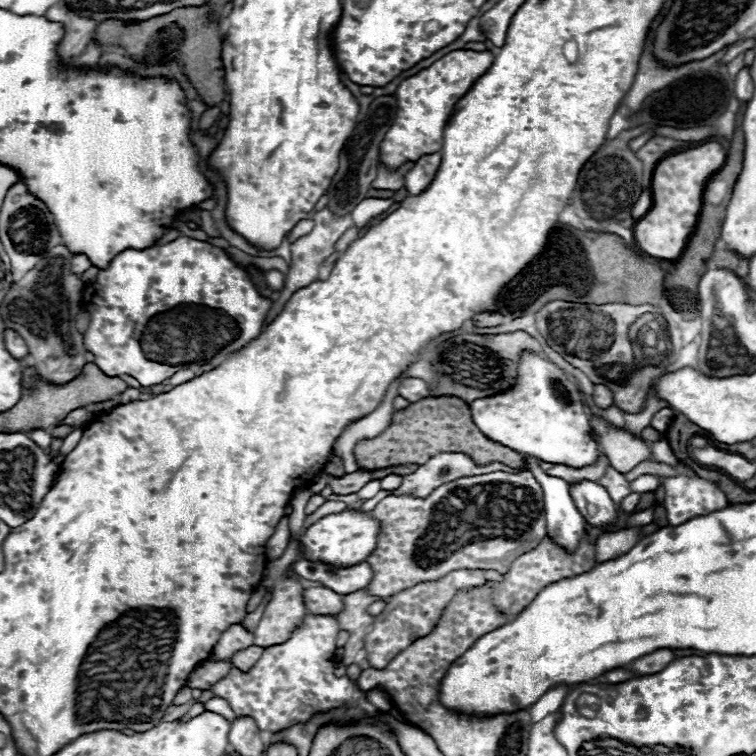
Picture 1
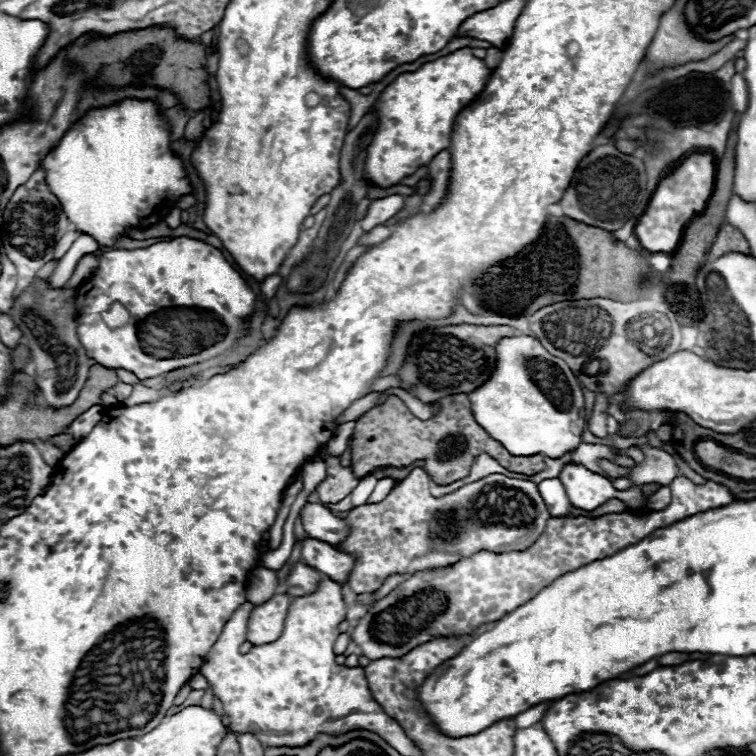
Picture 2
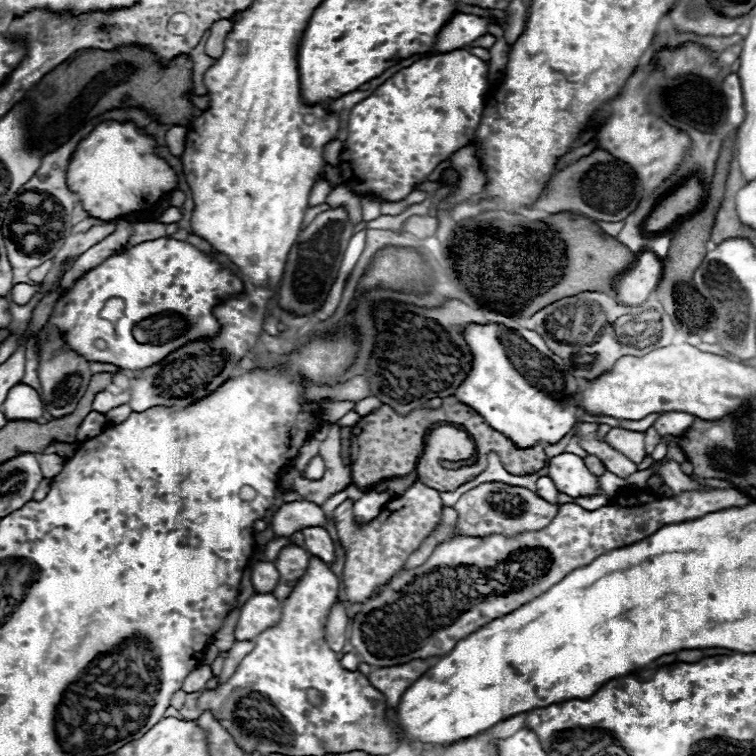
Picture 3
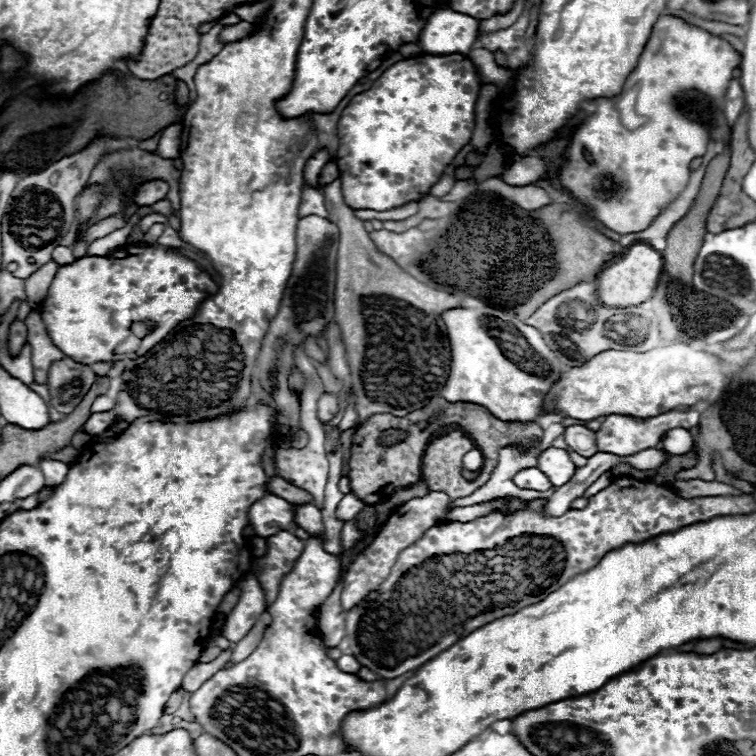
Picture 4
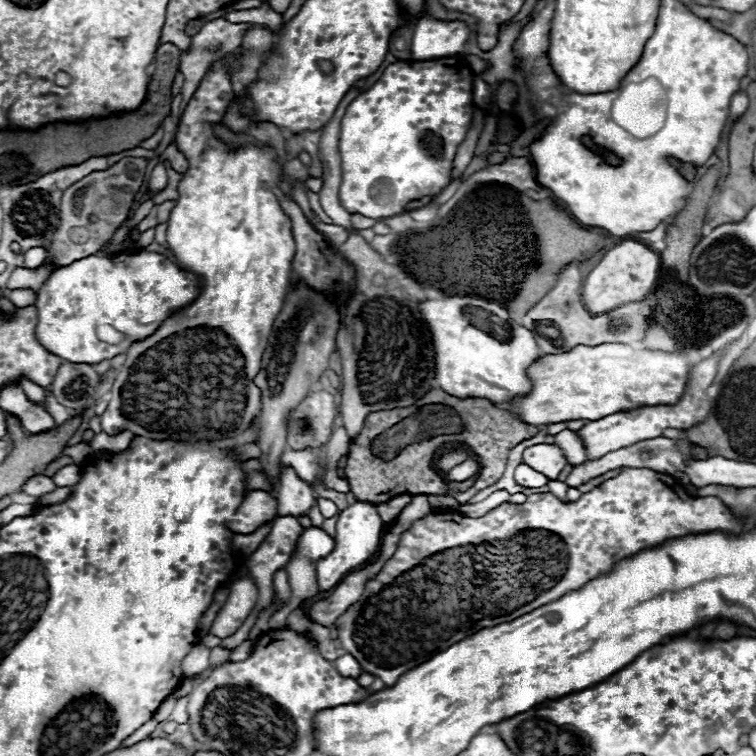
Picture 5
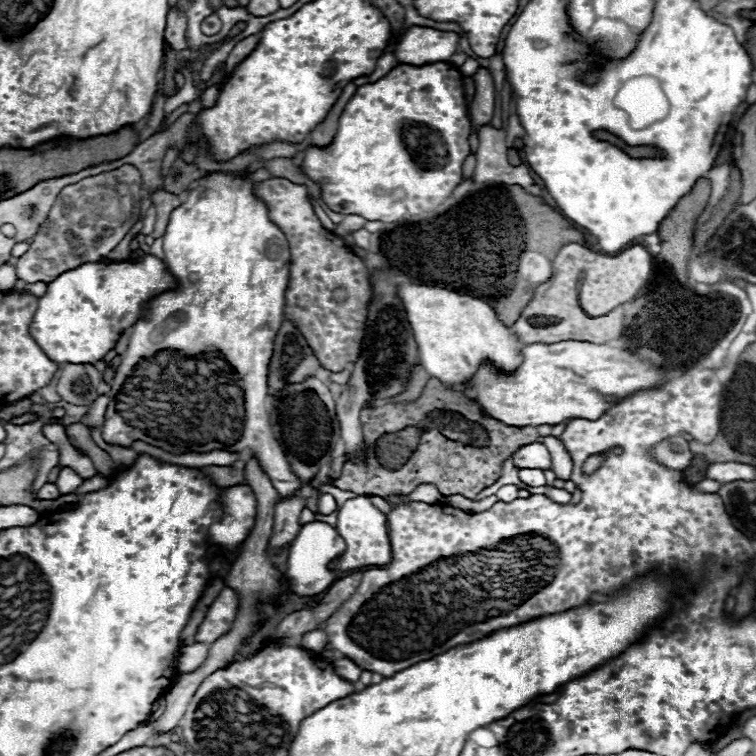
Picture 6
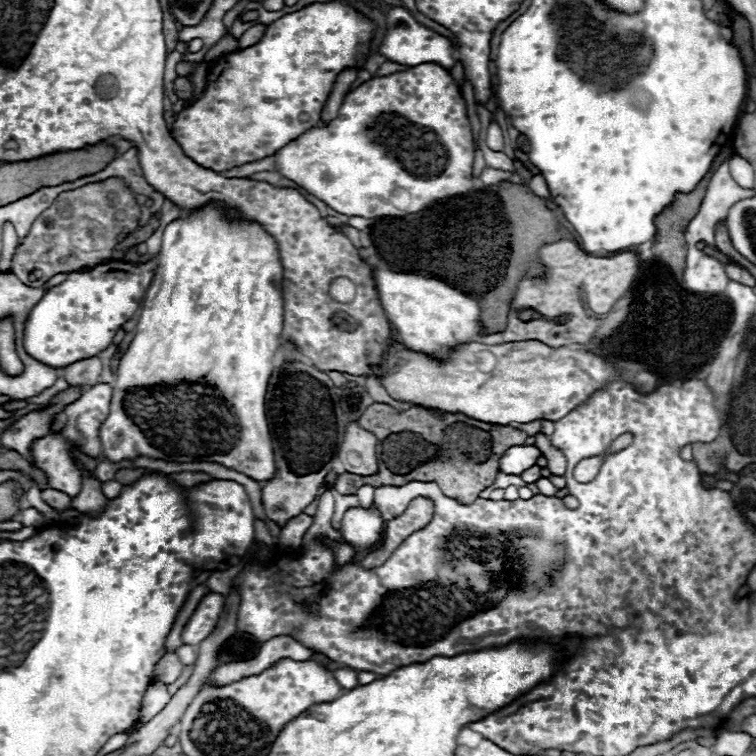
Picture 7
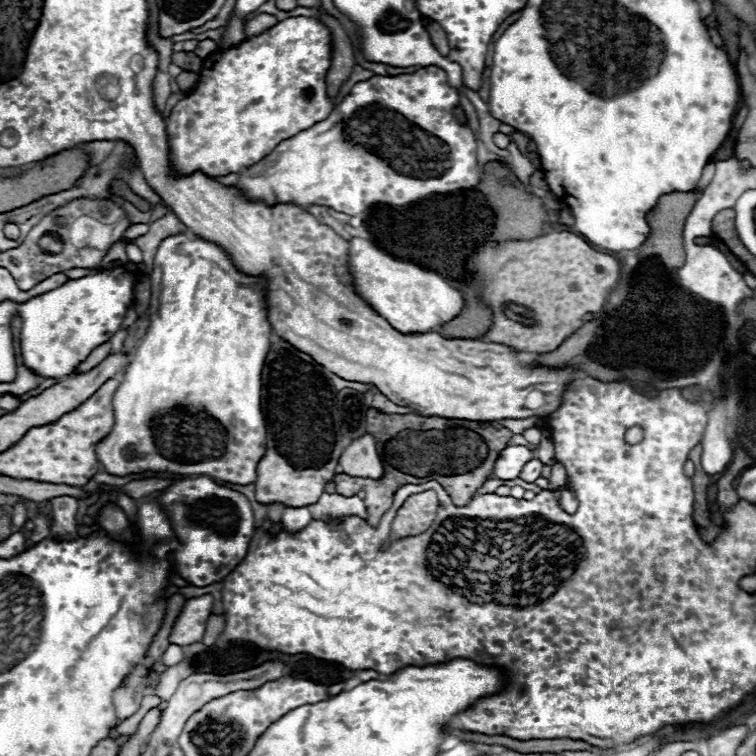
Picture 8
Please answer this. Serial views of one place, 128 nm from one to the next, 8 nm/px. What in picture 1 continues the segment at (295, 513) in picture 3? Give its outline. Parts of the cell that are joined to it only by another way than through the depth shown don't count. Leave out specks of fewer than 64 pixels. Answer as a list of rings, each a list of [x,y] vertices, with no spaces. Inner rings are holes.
[[[342,510],[338,514],[328,514],[314,522],[304,534],[302,534],[302,546],[304,546],[304,558],[310,562],[322,562],[330,568],[350,568],[360,562],[366,562],[366,558],[376,550],[378,544],[378,532],[380,522],[372,518],[370,512],[360,510]]]

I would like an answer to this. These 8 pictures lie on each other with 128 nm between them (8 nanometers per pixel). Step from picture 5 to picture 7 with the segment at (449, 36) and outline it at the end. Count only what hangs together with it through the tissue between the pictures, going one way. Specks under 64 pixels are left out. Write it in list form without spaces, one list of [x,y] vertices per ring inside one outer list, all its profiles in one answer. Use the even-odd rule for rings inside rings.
[[[392,8],[386,14],[386,20],[388,20],[388,32],[386,32],[386,38],[380,46],[380,54],[384,54],[388,60],[404,64],[404,66],[418,66],[424,62],[434,62],[434,64],[444,66],[446,70],[450,70],[454,66],[456,60],[454,60],[454,48],[452,48],[450,40],[446,36],[440,36],[434,30],[428,30],[426,26],[418,24],[410,16],[408,10]]]

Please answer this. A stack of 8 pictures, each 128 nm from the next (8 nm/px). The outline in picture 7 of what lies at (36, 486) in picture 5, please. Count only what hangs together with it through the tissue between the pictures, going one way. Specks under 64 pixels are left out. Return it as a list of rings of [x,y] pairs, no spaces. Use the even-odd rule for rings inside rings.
[[[46,488],[42,490],[42,498],[48,506],[52,508],[58,508],[58,510],[64,510],[68,504],[70,504],[70,496],[60,492],[60,490],[54,490],[54,488]]]

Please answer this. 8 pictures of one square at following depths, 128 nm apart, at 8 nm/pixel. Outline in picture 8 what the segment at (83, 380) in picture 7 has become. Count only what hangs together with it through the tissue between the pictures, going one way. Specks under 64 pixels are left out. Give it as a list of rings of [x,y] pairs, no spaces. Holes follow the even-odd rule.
[[[106,342],[106,344],[102,344],[102,346],[98,346],[96,350],[92,350],[92,352],[90,352],[90,356],[88,356],[84,362],[80,362],[80,364],[78,364],[78,368],[74,370],[74,374],[88,372],[90,368],[98,366],[98,364],[108,356],[108,354],[110,354],[110,342]]]

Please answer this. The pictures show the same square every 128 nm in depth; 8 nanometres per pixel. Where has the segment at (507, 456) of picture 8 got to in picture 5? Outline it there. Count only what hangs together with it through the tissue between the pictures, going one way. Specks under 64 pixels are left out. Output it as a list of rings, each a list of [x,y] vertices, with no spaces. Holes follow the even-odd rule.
[[[536,444],[536,446],[526,448],[524,462],[530,468],[542,472],[550,480],[558,480],[560,472],[568,464],[564,452],[558,446],[554,446],[554,444]]]

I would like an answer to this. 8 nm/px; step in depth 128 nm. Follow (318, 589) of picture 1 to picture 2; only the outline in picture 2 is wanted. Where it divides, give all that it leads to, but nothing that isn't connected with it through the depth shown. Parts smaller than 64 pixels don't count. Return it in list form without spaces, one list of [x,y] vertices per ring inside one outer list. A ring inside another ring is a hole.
[[[298,562],[296,568],[292,570],[292,574],[288,576],[284,590],[290,596],[306,596],[306,594],[312,594],[318,590],[320,580],[322,580],[320,572],[314,572],[312,568],[306,568],[306,564]]]

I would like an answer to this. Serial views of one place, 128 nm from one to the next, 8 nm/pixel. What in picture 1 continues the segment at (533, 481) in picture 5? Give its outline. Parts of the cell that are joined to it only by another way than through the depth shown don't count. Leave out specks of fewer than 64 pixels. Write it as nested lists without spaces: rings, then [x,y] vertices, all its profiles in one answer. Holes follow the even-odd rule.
[[[525,456],[526,469],[542,484],[544,490],[544,512],[546,512],[546,534],[548,538],[564,548],[568,554],[576,552],[582,536],[586,534],[586,520],[570,498],[568,484],[560,478],[548,476],[536,458]]]

